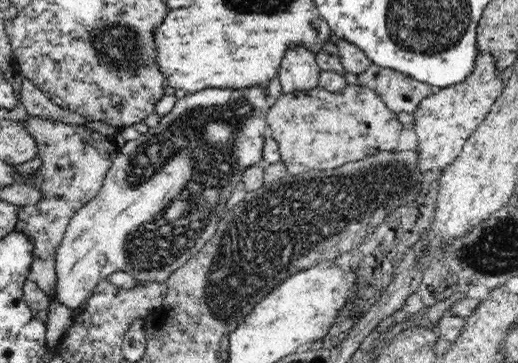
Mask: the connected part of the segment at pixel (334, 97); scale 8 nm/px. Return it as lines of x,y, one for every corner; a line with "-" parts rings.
362,85
331,92
321,87
281,94
267,112
270,136
277,141
281,161
292,175
335,169
368,155
395,149
404,129
382,98

